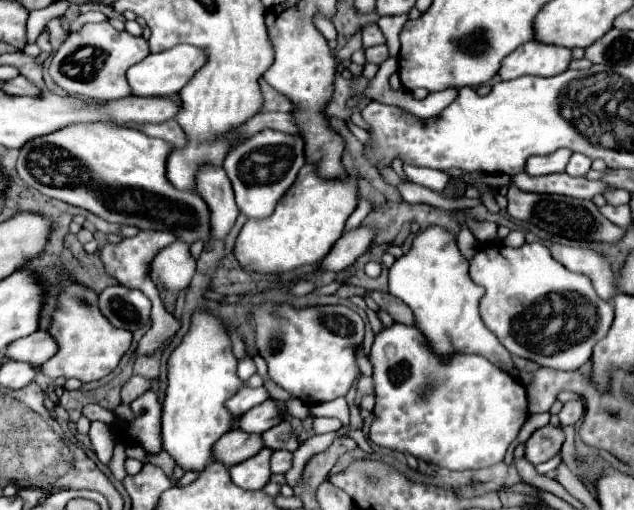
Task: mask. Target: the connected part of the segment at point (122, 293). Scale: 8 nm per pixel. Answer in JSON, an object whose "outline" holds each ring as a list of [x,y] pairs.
{"outline":[[[119,284],[109,286],[99,294],[99,308],[115,328],[125,328],[129,332],[145,326],[151,314],[151,302],[147,296]]]}

